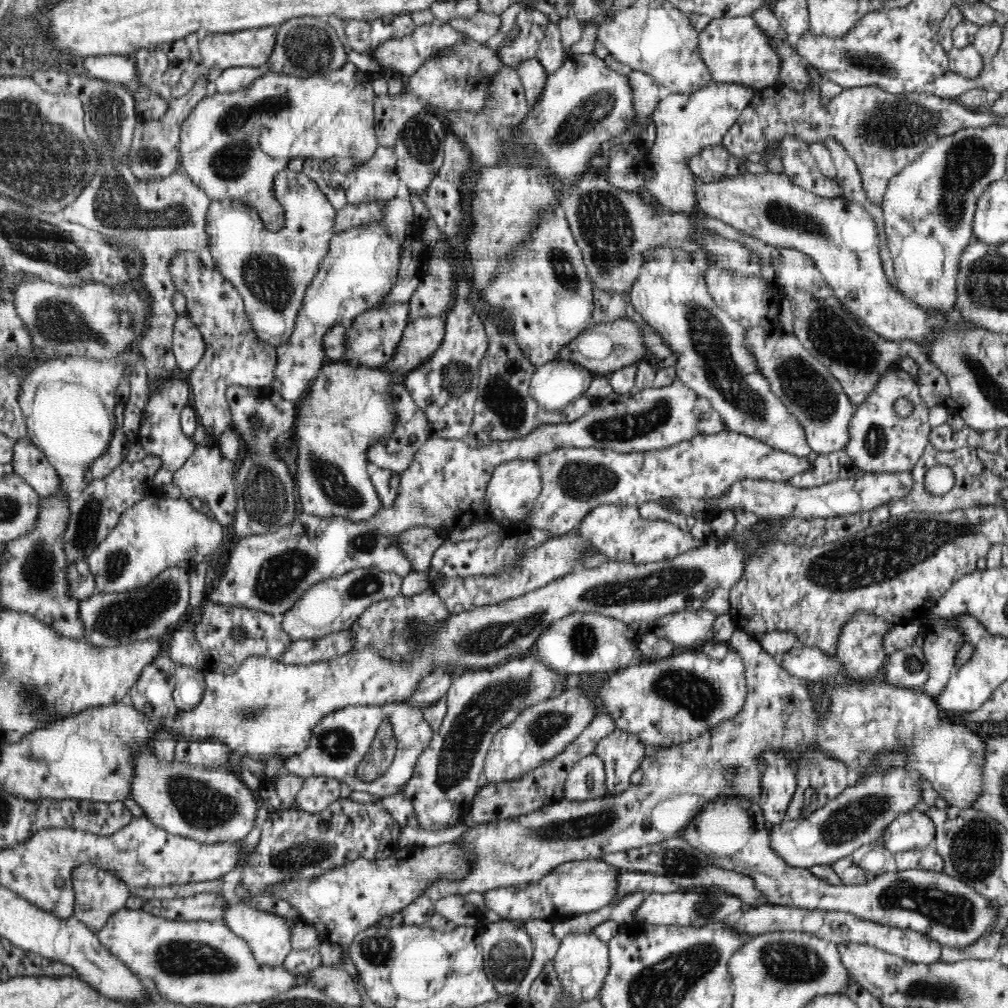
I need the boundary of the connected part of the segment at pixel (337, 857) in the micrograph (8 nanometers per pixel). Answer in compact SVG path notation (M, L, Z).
M340 797L336 802L330 804L318 814L299 811L296 808L286 810L272 810L264 824L262 824L262 834L260 842L254 849L254 854L248 855L248 860L244 865L244 876L240 879L235 892L238 897L246 903L251 903L254 909L262 912L270 912L278 915L279 918L287 919L290 923L291 948L294 950L304 950L305 948L319 948L323 940L318 929L307 923L297 906L294 906L288 898L282 898L280 888L286 882L305 882L332 871L336 867L343 867L347 863L353 863L357 859L383 860L389 858L393 852L398 850L398 837L402 826L396 819L383 808L380 802L360 803L352 801L350 798Z

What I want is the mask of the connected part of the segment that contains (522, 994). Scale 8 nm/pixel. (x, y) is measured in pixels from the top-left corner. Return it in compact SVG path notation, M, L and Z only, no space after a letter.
M536 919L525 922L522 927L533 940L532 962L524 979L515 990L518 999L526 1005L528 994L534 980L540 976L546 964L552 962L559 947L557 936L552 934L555 919Z

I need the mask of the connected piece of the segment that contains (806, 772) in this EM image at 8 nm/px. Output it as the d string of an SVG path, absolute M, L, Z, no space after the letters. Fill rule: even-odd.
M820 741L791 749L790 762L794 763L796 768L797 787L786 810L787 819L796 820L806 817L808 812L822 808L823 804L832 800L851 783L848 765L845 761L830 757L824 749L820 748Z

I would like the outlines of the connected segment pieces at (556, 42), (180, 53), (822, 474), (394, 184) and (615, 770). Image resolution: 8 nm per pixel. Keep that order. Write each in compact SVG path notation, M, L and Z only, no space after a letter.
M549 23L546 26L544 38L540 41L540 48L536 52L536 59L542 63L547 73L554 74L560 70L564 60L569 58L567 49L562 45L562 35L559 24Z
M198 34L189 35L186 39L166 43L158 48L142 48L136 52L135 72L140 84L146 86L152 94L170 102L175 98L184 96L194 84L195 78L200 75L208 76L210 71L202 62L199 51Z
M845 449L821 454L813 462L809 471L798 473L789 478L789 483L797 488L813 488L823 486L830 481L853 477L864 470L859 469L846 454Z
M382 147L374 151L374 156L339 178L341 188L350 204L361 201L390 200L398 194L400 179L397 169L397 157L393 147Z
M622 730L598 742L593 753L604 763L608 796L620 795L630 788L630 777L639 773L646 756L644 751L645 745L640 744L639 738Z

